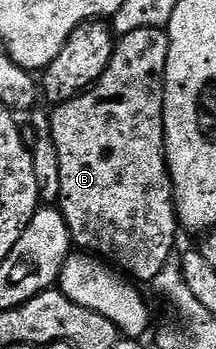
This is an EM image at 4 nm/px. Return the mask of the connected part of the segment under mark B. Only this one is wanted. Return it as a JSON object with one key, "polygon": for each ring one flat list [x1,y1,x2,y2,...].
{"polygon":[[164,29,125,33,116,42,110,67,95,85,50,113,62,167,58,208,72,233,73,246,115,263,137,282,155,282,176,245,178,218,164,151,164,76,169,55]]}

